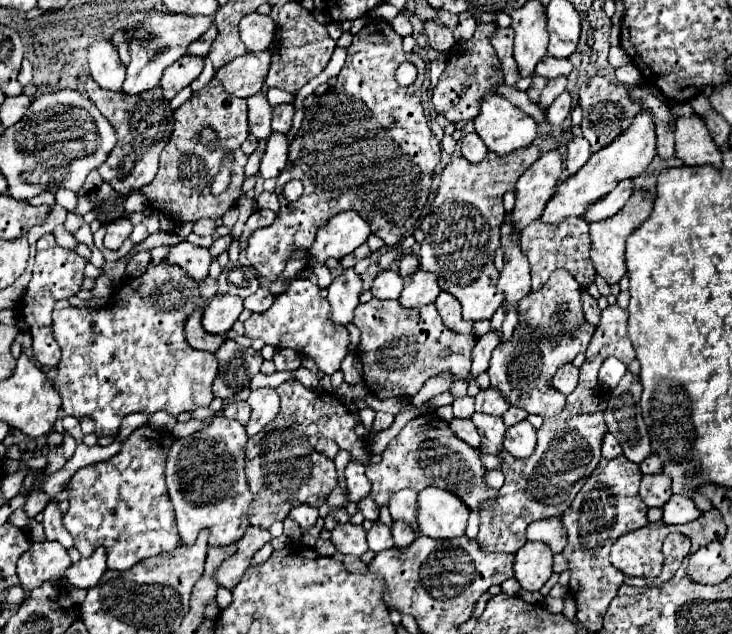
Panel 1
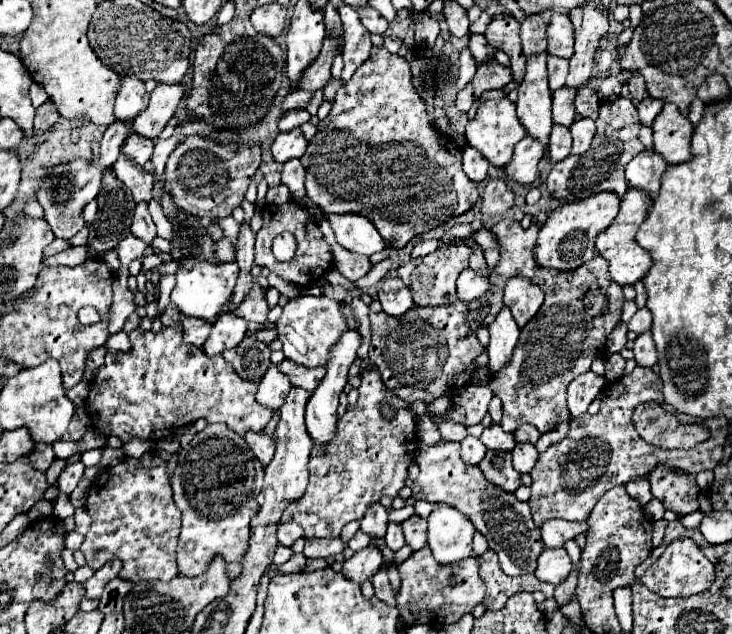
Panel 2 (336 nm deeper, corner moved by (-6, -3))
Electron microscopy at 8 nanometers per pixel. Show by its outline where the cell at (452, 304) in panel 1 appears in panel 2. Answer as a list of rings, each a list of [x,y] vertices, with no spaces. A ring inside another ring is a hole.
[[[465,269],[457,279],[457,297],[459,297],[459,301],[469,303],[473,299],[479,299],[489,289],[489,273],[491,271],[481,275],[481,273],[475,273],[471,269]]]

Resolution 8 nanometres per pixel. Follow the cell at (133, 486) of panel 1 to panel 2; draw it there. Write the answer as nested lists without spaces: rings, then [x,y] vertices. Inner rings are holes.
[[[145,455],[141,459],[127,457],[113,469],[103,471],[93,481],[85,507],[93,523],[85,535],[81,551],[91,569],[99,569],[107,561],[119,557],[123,561],[119,577],[125,581],[171,581],[177,575],[175,547],[181,513],[171,497],[167,463],[157,455]]]

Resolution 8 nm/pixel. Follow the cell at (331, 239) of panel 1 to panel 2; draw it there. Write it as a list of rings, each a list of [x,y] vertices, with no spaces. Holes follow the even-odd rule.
[[[345,213],[345,215],[325,215],[335,231],[337,243],[347,251],[359,255],[373,255],[385,247],[383,237],[377,233],[375,225],[361,215]]]

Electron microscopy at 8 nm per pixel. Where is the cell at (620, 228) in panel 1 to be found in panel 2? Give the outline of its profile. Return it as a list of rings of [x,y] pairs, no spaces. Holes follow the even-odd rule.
[[[627,189],[625,197],[621,199],[619,215],[615,217],[615,221],[601,235],[597,235],[597,241],[595,241],[597,253],[607,259],[609,275],[619,285],[635,285],[637,281],[641,281],[645,277],[645,273],[651,267],[649,251],[639,247],[637,241],[635,241],[635,233],[637,233],[637,229],[641,227],[641,223],[645,221],[647,213],[649,213],[649,203],[651,203],[651,197],[645,191]]]

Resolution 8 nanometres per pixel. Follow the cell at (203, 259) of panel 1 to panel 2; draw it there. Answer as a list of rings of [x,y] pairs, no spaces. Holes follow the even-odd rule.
[[[235,261],[231,263],[197,263],[191,269],[179,269],[175,273],[175,287],[171,291],[171,301],[185,317],[199,317],[205,321],[215,321],[215,317],[223,311],[223,305],[229,301],[235,281],[239,275],[239,267]]]

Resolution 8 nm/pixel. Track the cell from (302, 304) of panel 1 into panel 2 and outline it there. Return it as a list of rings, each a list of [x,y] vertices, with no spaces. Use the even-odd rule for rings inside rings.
[[[301,295],[289,299],[289,303],[283,307],[279,321],[275,323],[277,339],[283,343],[285,357],[305,367],[325,365],[329,347],[337,341],[337,337],[341,337],[345,329],[347,329],[347,319],[343,315],[343,303],[329,299],[327,295],[319,295],[319,297]]]

